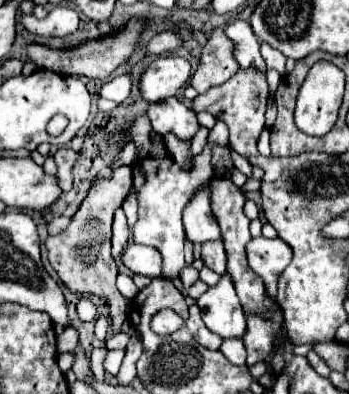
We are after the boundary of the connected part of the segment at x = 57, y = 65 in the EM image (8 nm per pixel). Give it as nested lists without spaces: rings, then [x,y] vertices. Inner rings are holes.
[[[130,21],[122,31],[110,35],[110,37],[104,37],[104,39],[98,39],[98,41],[88,41],[84,43],[82,47],[70,51],[70,53],[64,53],[64,51],[52,51],[48,47],[42,47],[42,45],[28,45],[26,51],[28,51],[28,57],[40,67],[40,69],[50,69],[54,73],[62,73],[62,75],[86,75],[90,79],[104,79],[106,75],[110,75],[118,65],[122,65],[134,51],[134,45],[140,37],[140,31],[144,27],[144,21]]]

